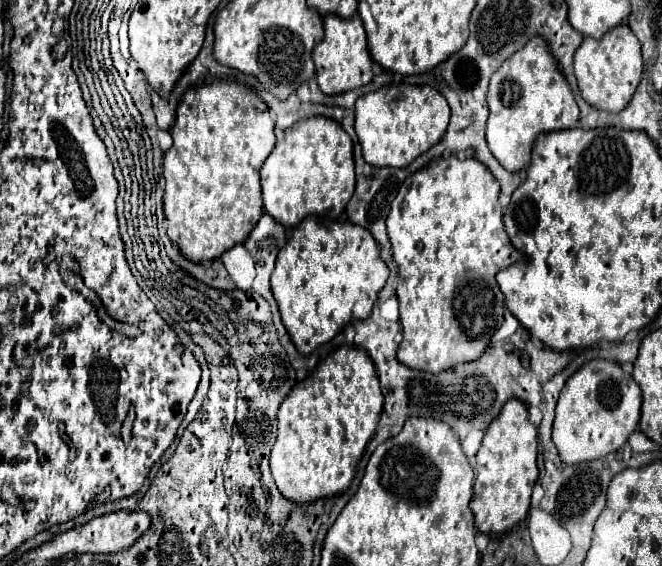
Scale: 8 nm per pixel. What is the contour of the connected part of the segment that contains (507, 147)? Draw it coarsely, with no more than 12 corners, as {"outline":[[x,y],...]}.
{"outline":[[533,37],[493,73],[487,143],[513,173],[579,107]]}

